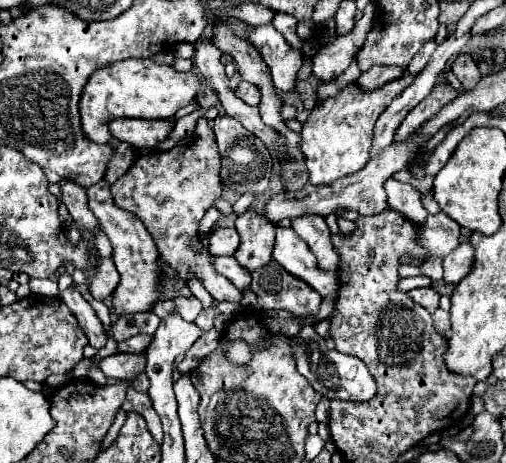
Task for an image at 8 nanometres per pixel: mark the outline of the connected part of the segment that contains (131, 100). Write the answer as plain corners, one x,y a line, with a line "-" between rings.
123,59
109,67
99,67
83,89
79,101
81,127
85,135
95,143
109,143
113,139
109,121
117,117
139,119
171,119
173,113
201,91
199,77
195,73
179,73
169,65
159,65
153,59

